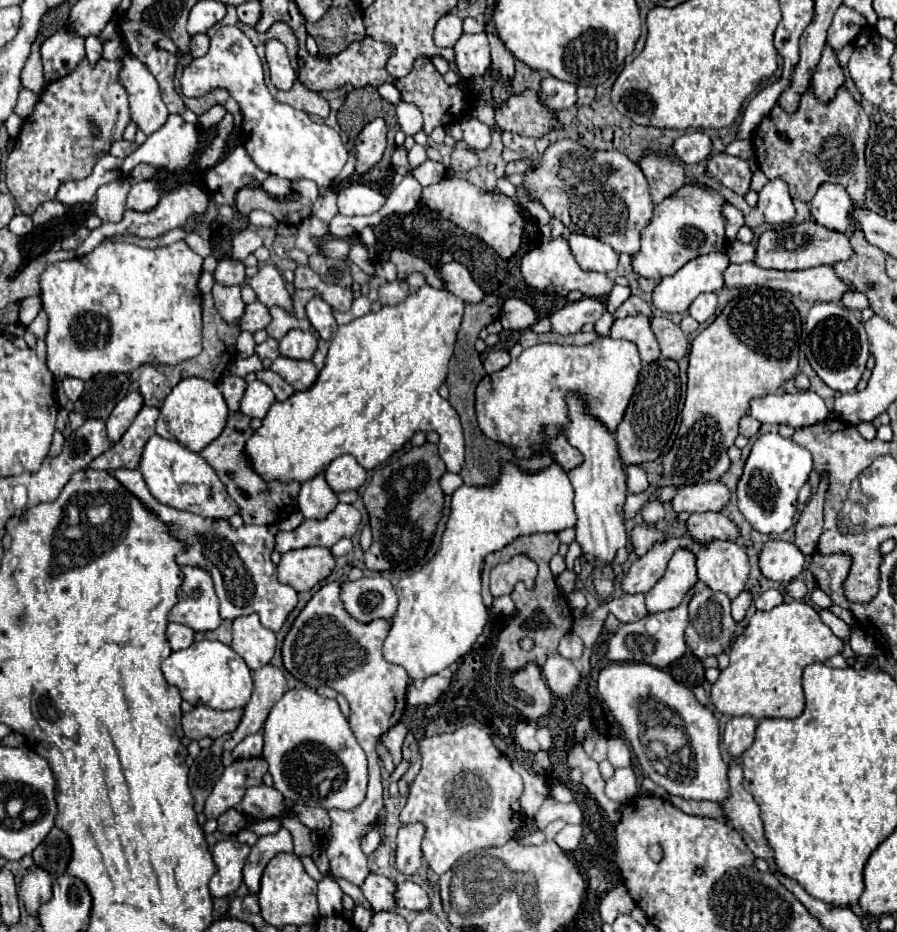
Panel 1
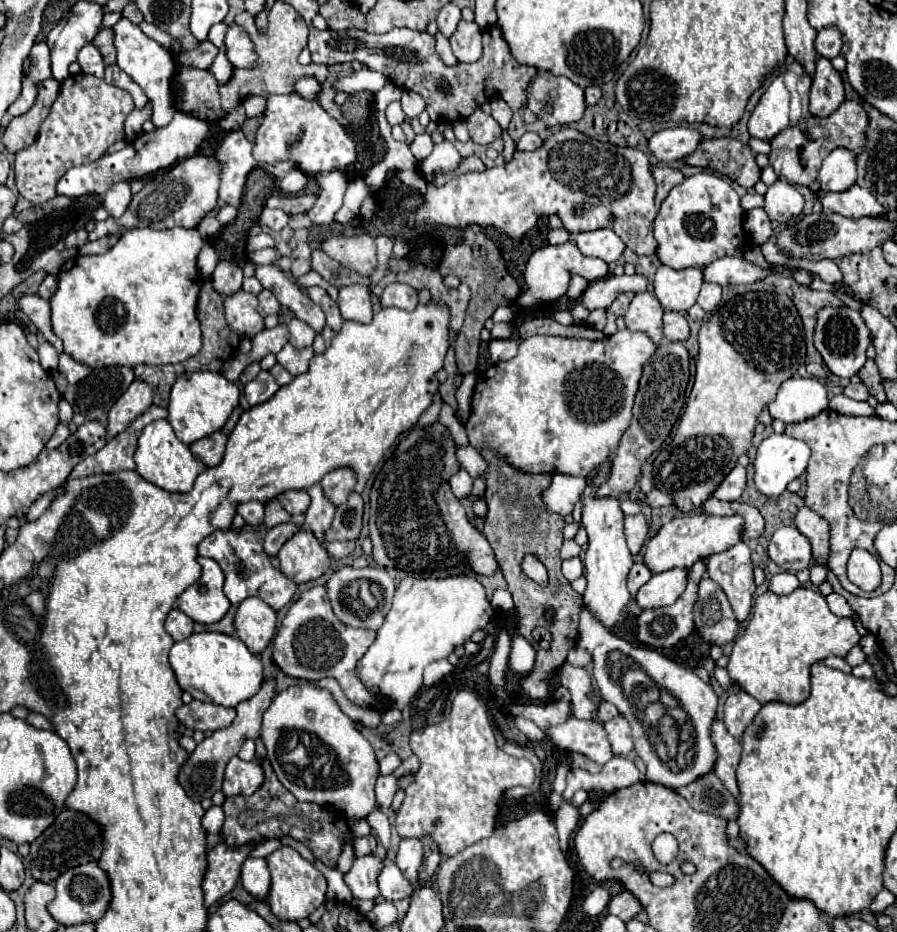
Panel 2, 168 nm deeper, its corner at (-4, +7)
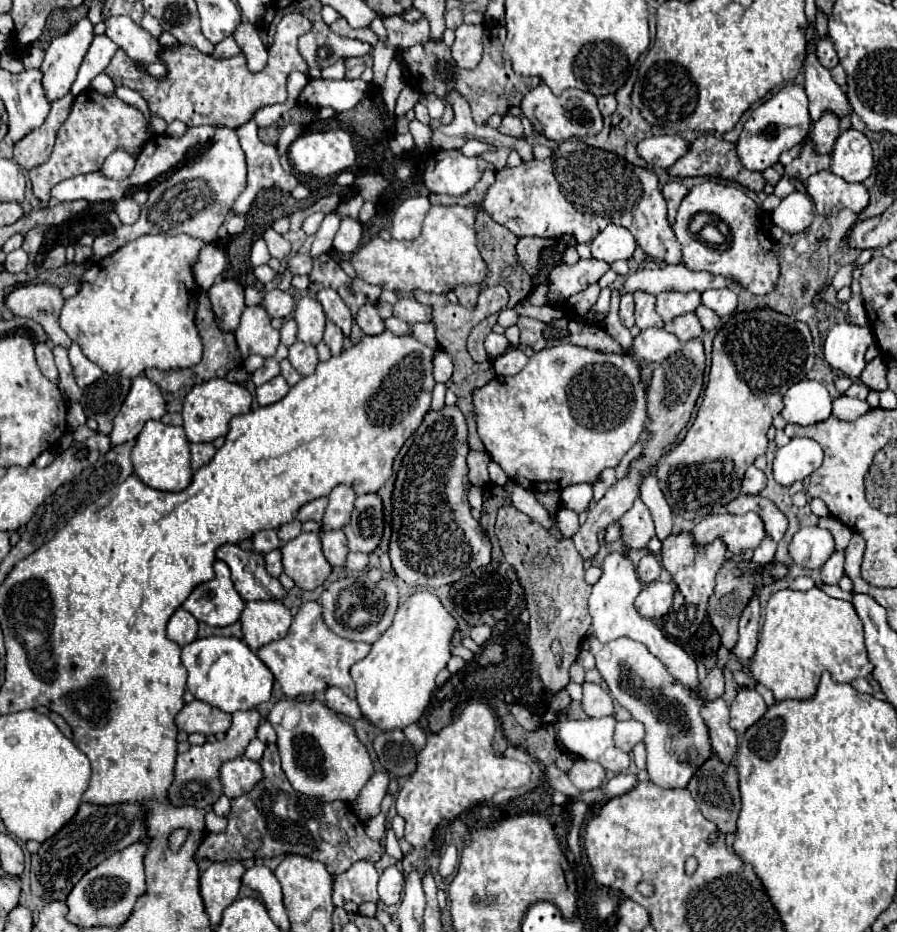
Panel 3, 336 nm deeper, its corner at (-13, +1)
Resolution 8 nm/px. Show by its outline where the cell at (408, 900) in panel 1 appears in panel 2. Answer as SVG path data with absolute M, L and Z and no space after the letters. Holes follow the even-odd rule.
M384 859L384 869L378 875L378 885L386 901L406 899L412 895L412 891L416 891L416 885L408 883L408 879L404 879L404 873L390 859Z

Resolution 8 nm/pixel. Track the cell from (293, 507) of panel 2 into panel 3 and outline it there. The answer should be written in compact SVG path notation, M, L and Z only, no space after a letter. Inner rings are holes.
M319 497L315 501L309 501L299 509L297 519L299 521L321 521L325 507L327 507L327 497Z

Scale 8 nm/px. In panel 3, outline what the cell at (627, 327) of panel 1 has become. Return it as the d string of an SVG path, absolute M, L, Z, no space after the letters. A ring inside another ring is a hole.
M633 293L633 297L635 297L635 325L639 329L663 327L663 321L655 311L655 295L651 295L651 293Z

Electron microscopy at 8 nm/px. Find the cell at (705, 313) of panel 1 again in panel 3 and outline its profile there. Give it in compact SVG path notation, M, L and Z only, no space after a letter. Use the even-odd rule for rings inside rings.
M725 287L725 289L707 289L701 295L701 301L703 301L705 307L713 309L719 317L723 317L723 315L729 315L729 313L735 311L737 293L733 293L729 287Z

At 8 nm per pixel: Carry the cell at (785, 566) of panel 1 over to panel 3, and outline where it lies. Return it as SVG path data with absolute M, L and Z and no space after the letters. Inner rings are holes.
M803 527L789 545L793 563L805 569L819 569L835 551L833 535L821 527Z

